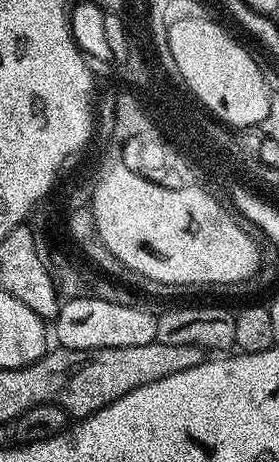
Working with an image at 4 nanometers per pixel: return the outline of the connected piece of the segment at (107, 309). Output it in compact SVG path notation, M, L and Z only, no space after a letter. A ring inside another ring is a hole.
M69 298L59 307L54 319L54 338L66 350L93 350L94 348L122 348L156 341L155 313L136 304L123 306L106 300Z

